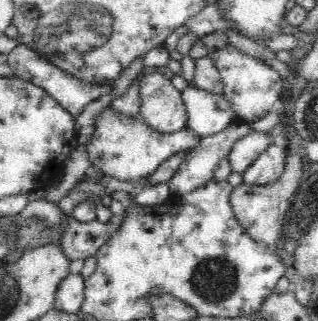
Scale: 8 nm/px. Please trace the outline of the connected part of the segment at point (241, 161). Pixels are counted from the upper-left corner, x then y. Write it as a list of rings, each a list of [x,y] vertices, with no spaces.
[[[251,131],[240,138],[227,156],[232,172],[243,174],[272,142],[273,136],[259,131]]]

